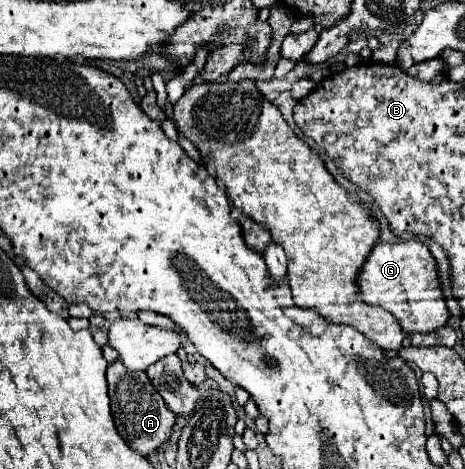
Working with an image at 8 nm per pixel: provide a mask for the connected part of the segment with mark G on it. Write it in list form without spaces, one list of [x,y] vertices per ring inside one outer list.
[[[401,240],[395,244],[377,244],[367,258],[359,278],[359,298],[371,306],[389,310],[401,324],[403,332],[435,332],[449,320],[443,288],[439,282],[437,262],[421,240]]]

